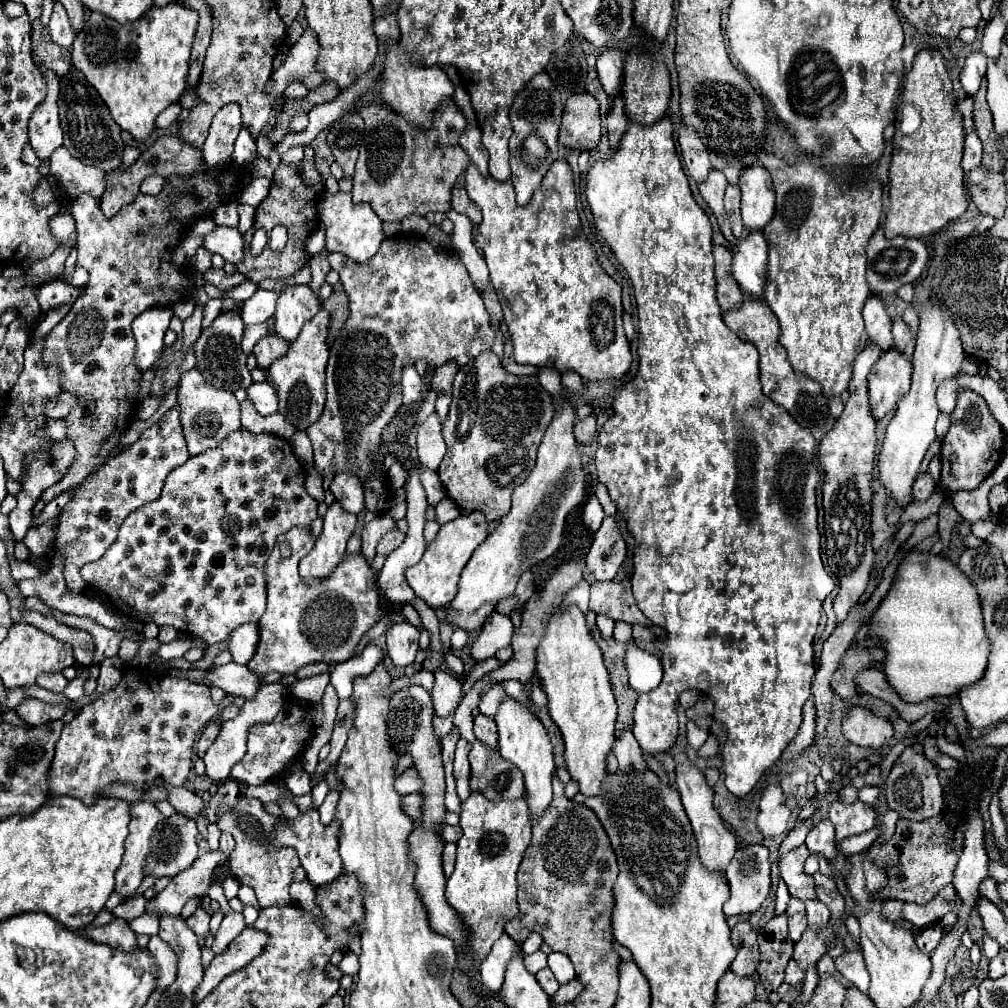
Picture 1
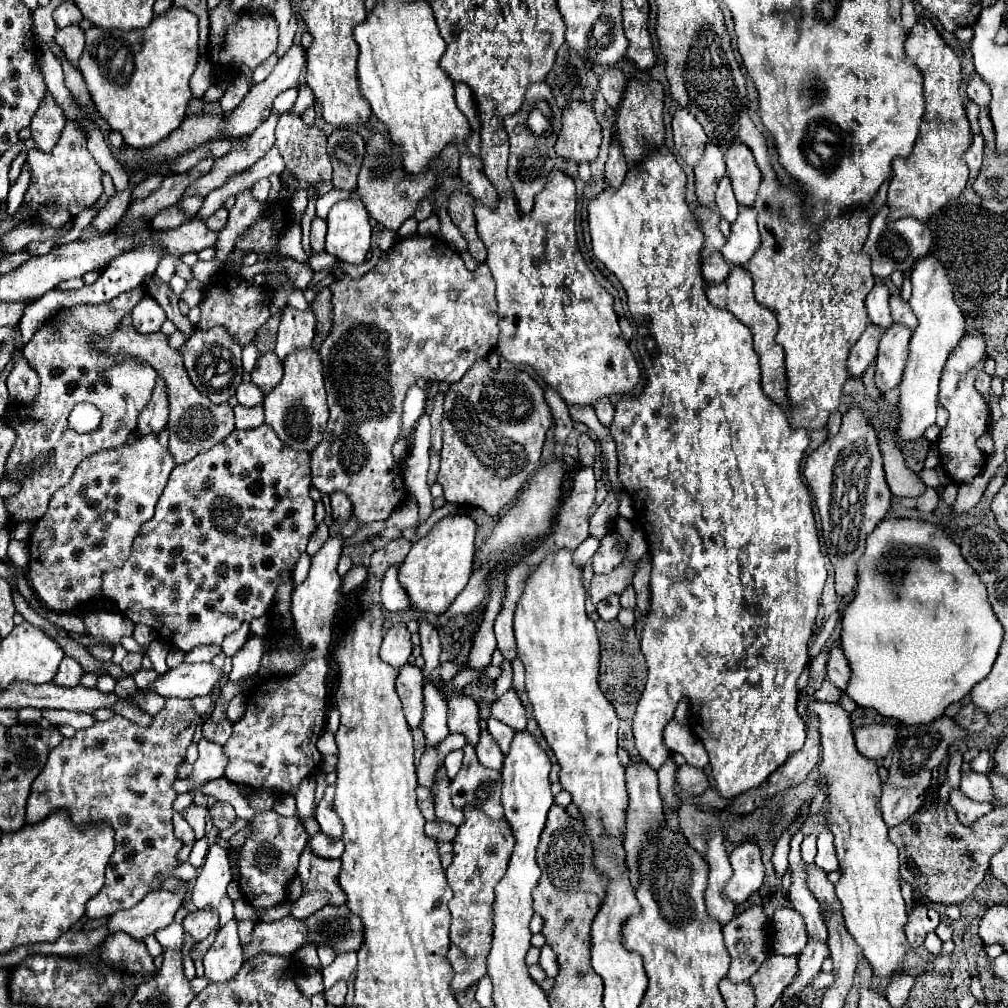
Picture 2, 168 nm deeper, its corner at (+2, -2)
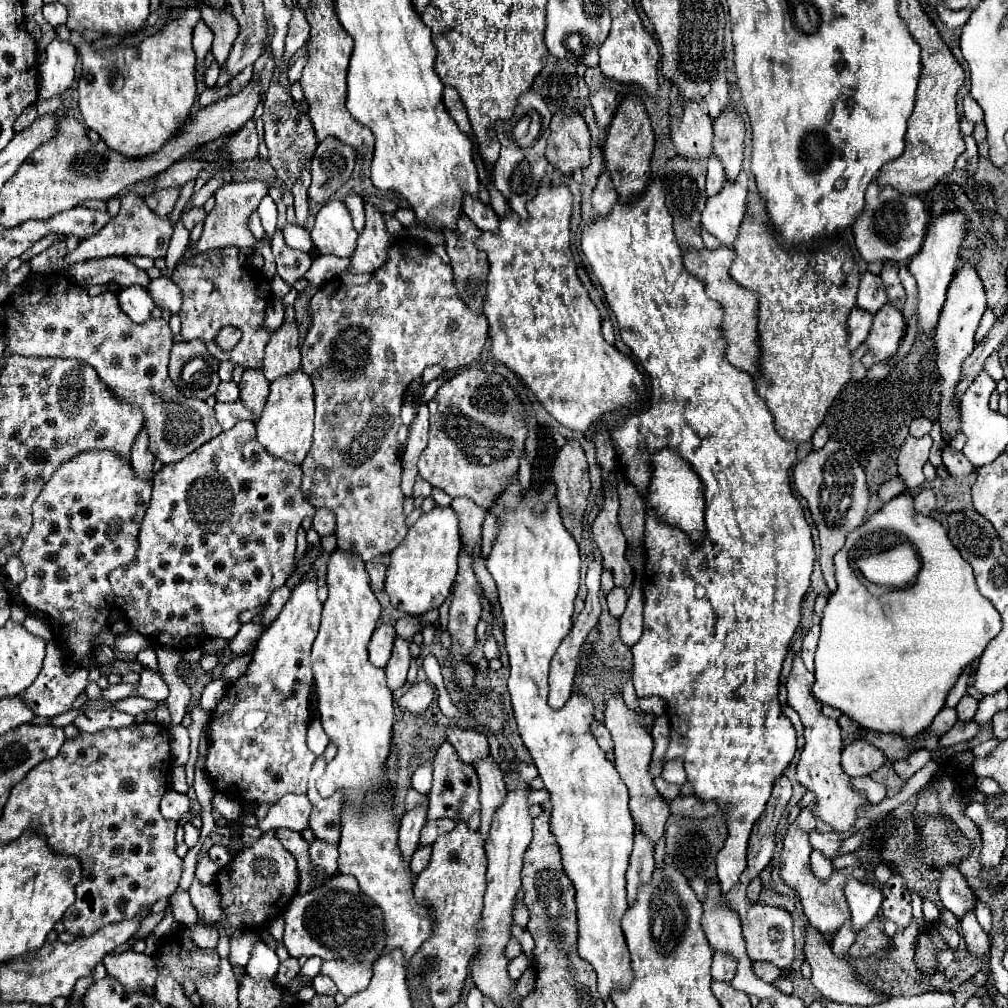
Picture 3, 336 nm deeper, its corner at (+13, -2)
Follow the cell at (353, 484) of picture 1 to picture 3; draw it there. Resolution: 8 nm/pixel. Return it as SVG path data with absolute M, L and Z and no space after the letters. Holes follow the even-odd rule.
M317 510L315 518L313 518L313 528L317 530L319 536L333 534L333 530L335 530L335 516L331 514L331 510Z

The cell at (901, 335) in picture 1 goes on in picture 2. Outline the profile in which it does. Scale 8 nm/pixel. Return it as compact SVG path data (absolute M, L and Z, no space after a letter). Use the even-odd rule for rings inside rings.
M898 294L892 296L892 298L890 298L890 308L892 308L892 318L894 318L894 322L902 322L902 324L908 326L910 330L914 330L914 326L916 326L916 316L914 316L910 304L902 300L902 296L898 296Z

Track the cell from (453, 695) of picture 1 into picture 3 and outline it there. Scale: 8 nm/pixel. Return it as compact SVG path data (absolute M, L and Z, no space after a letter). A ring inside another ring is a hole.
M447 726L445 736L455 746L459 758L467 764L473 764L475 760L489 754L487 738L477 730L465 730L461 726Z

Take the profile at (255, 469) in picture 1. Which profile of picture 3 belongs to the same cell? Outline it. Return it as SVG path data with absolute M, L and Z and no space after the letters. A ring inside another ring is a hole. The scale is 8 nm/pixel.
M243 420L235 428L221 432L217 438L203 444L201 448L197 448L195 452L191 452L183 460L179 460L175 464L165 464L153 478L153 496L151 496L151 504L147 508L147 514L141 522L139 550L135 554L135 562L131 562L131 566L121 566L109 574L115 604L125 614L131 628L137 630L139 634L143 634L145 638L151 638L153 642L157 642L161 646L179 648L179 652L197 646L205 638L231 640L241 628L239 614L245 610L255 610L255 608L263 606L269 600L271 592L281 588L285 584L285 580L295 570L295 566L293 566L293 562L295 562L295 536L297 536L297 530L299 530L303 518L309 514L309 510L313 514L313 506L303 498L299 486L301 486L301 466L283 462L283 460L267 454L267 450L255 440L255 424L249 420Z

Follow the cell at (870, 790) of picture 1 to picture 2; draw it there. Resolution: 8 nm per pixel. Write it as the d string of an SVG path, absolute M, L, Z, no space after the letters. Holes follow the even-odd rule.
M810 700L808 710L820 720L822 758L818 762L822 784L828 788L828 802L824 810L826 826L834 834L836 856L842 876L836 882L836 894L842 902L842 914L848 932L862 946L864 958L872 964L876 976L888 982L896 972L904 970L904 956L908 952L904 924L906 904L900 894L898 850L888 838L888 826L880 810L882 782L878 766L858 754L848 712L838 702Z

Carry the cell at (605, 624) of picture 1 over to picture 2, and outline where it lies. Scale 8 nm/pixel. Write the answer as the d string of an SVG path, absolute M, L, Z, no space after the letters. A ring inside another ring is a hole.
M608 596L606 600L602 600L598 604L598 614L602 620L614 620L618 616L618 610L620 610L620 596Z

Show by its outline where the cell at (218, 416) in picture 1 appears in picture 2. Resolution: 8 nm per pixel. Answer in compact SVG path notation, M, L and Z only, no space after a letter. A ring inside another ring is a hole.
M130 312L122 318L118 328L110 336L96 338L92 342L92 348L98 352L106 352L116 362L124 362L128 358L142 360L142 362L150 364L158 372L158 376L164 380L166 394L168 394L168 408L170 408L170 416L168 416L170 446L168 446L168 450L172 452L176 464L190 462L194 456L210 450L218 442L222 442L234 430L232 408L228 404L214 404L206 396L198 394L198 390L194 390L194 386L186 374L186 368L182 366L182 358L180 358L178 350L168 346L168 336L162 332L138 334L134 330Z

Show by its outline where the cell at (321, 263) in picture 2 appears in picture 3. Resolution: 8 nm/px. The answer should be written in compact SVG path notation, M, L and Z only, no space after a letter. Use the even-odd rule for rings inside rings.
M285 224L281 228L281 232L283 232L283 238L285 238L287 246L299 248L299 250L303 250L307 254L313 252L313 242L309 238L309 230L305 230L301 226L295 226L295 224Z

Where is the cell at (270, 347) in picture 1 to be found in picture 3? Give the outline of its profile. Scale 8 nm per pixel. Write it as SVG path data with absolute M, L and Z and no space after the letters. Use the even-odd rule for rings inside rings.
M245 370L239 382L239 390L241 390L241 402L259 416L269 394L269 382L263 370Z

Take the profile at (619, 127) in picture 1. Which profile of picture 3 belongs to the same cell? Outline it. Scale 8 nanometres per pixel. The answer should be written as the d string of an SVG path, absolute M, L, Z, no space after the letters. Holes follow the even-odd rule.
M603 168L599 180L597 180L597 186L593 190L593 198L591 198L591 206L595 208L597 216L605 216L611 206L615 204L617 200L617 192L613 188L613 182L611 182L611 176L607 172L607 168Z

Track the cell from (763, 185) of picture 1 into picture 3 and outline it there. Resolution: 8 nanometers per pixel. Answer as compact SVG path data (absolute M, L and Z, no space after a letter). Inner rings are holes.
M731 106L717 120L713 120L713 154L721 160L727 180L737 180L743 162L743 138L745 128L739 112Z

